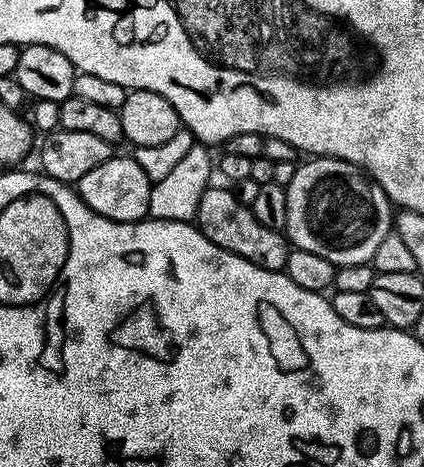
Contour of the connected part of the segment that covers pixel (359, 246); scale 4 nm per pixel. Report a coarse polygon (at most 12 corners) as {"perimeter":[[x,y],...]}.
{"perimeter":[[302,160],[285,186],[292,248],[368,265],[393,229],[356,165]]}

